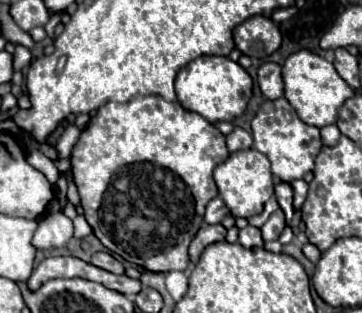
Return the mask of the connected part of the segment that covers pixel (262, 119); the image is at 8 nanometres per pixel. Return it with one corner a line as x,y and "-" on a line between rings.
285,97
275,99
275,101
263,101
251,125
253,125
255,149
261,151
263,155
267,155
275,177
289,183
295,179
303,179
305,173
313,171
313,161
323,147
319,129
303,123

